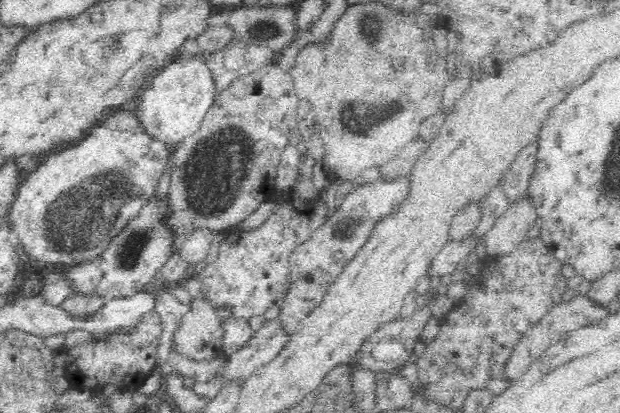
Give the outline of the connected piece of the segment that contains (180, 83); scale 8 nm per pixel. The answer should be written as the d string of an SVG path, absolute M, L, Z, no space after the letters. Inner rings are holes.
M200 58L172 62L160 72L156 72L148 80L148 86L144 86L140 96L138 118L142 120L146 132L152 132L152 136L164 142L180 142L192 132L196 132L202 126L204 116L217 96L217 86L212 74L213 70Z

